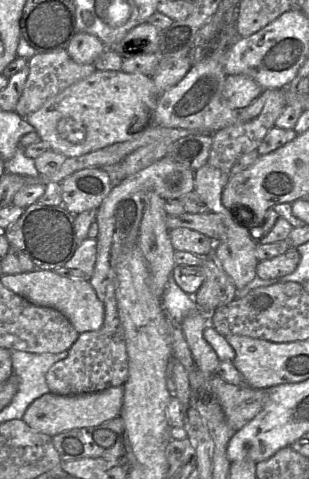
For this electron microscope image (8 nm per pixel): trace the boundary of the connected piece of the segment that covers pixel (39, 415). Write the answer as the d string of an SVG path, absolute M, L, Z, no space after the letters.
M124 386L111 387L99 392L62 396L47 393L35 400L26 410L23 420L33 430L51 437L75 428L94 427L120 415Z

